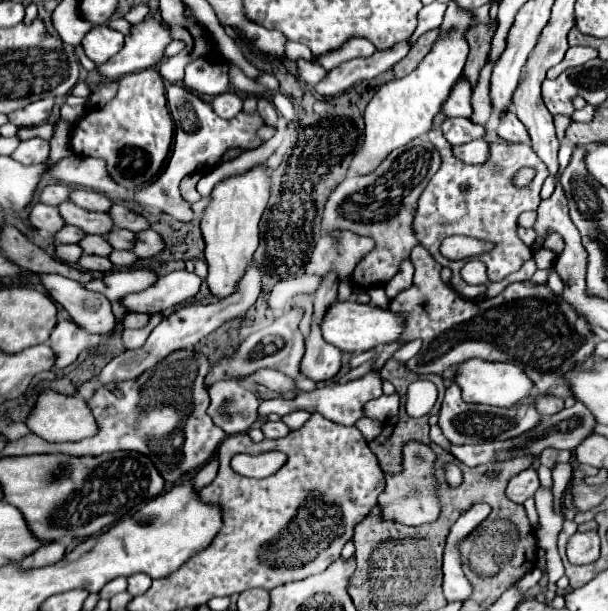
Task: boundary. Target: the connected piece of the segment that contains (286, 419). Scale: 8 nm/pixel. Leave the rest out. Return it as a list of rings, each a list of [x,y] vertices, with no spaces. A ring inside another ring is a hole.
[[[299,410],[291,412],[281,418],[281,420],[291,428],[291,430],[297,430],[307,422],[311,414],[305,410]]]

